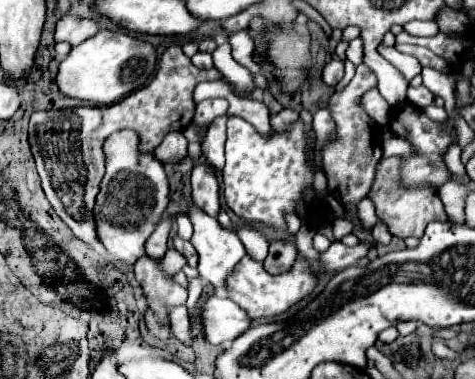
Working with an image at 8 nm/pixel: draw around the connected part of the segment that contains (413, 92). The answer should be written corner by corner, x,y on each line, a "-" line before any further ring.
408,88
408,102
416,108
426,108
426,106
442,106
444,100
434,96
428,88

